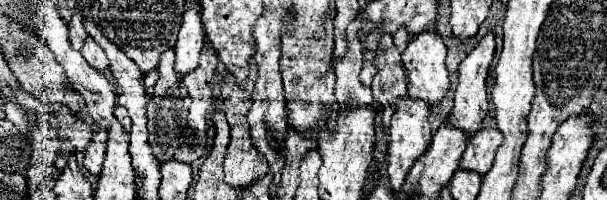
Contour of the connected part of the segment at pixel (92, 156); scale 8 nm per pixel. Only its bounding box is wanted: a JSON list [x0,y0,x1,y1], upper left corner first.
[83,130,107,176]

